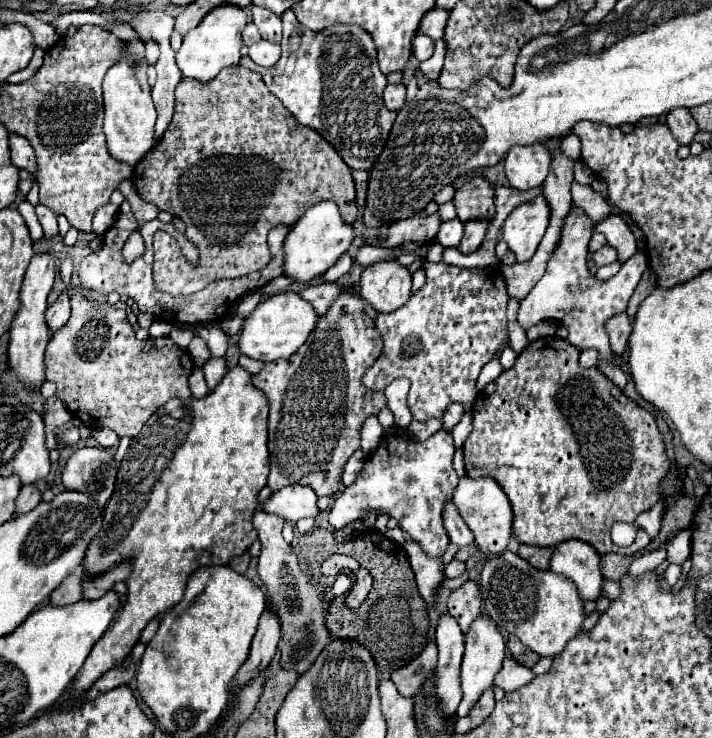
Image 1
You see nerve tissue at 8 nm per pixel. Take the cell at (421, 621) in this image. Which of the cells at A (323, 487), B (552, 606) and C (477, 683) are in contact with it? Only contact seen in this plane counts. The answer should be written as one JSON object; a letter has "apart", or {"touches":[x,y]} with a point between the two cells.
{"A":"apart","B":"apart","C":"apart"}

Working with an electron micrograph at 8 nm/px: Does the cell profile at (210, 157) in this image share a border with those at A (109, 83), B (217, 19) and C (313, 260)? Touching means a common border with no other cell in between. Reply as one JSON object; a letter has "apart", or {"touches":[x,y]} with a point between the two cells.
{"A":{"touches":[146,154]},"B":{"touches":[212,78]},"C":{"touches":[319,203]}}

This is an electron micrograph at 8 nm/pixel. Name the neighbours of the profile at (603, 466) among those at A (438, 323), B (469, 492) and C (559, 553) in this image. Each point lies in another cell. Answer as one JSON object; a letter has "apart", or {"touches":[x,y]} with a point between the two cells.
{"A":{"touches":[473,401]},"B":{"touches":[503,492]},"C":{"touches":[581,540]}}

